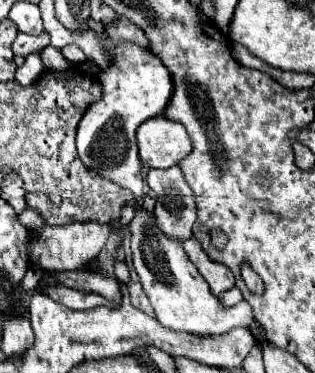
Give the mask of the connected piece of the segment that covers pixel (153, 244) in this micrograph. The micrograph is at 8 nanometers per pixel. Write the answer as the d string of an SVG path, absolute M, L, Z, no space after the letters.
M139 209L129 229L131 229L131 249L133 249L135 271L141 277L143 289L163 327L209 337L209 335L223 335L237 325L253 323L253 309L247 301L241 301L235 307L223 307L223 303L215 299L211 291L207 291L205 279L199 275L199 271L195 271L181 243L175 243L173 239L163 239L163 233L155 227L153 213Z

